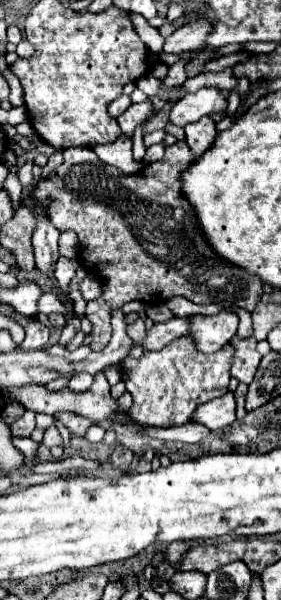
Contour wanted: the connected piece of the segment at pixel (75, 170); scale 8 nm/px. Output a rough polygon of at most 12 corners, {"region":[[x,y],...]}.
{"region":[[186,142],[138,174],[92,148],[32,192],[80,238],[110,312],[184,296],[254,310],[262,282],[216,258],[184,198]]}

